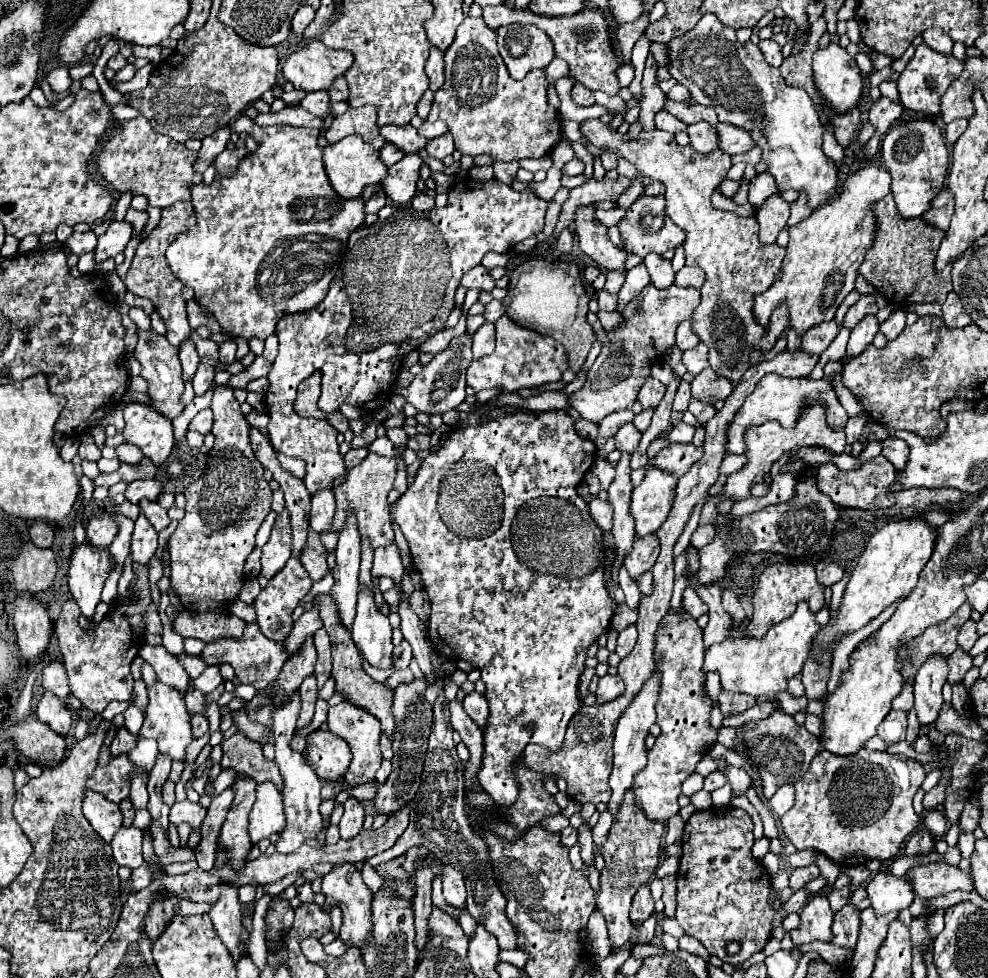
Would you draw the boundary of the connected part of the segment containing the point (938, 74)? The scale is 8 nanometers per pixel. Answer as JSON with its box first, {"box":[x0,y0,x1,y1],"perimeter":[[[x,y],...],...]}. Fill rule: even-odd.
{"box":[897,45,963,115],"perimeter":[[[919,45],[913,59],[907,63],[905,71],[899,75],[897,79],[897,87],[899,87],[899,99],[903,103],[905,109],[911,111],[921,111],[927,115],[939,115],[939,99],[945,93],[945,89],[949,87],[949,83],[959,77],[963,71],[963,63],[957,61],[955,57],[945,57],[941,53],[935,53],[933,49],[929,49],[927,45]]]}

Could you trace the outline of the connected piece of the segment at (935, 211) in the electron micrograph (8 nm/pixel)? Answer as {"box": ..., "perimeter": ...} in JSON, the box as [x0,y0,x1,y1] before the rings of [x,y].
{"box":[921,191,953,231],"perimeter":[[[941,191],[933,201],[931,201],[931,209],[925,211],[921,215],[921,219],[927,223],[927,225],[933,225],[941,231],[947,231],[949,229],[949,221],[951,221],[951,215],[953,215],[953,195],[949,191]]]}

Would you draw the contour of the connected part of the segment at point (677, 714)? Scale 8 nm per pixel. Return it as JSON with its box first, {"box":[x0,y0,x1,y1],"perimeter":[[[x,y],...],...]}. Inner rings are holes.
{"box":[635,609,717,821],"perimeter":[[[669,609],[669,613],[663,617],[657,635],[655,635],[655,661],[657,667],[661,671],[661,691],[659,691],[659,699],[657,699],[657,725],[661,727],[661,735],[655,739],[655,745],[649,749],[647,753],[647,767],[635,775],[635,801],[639,803],[639,807],[647,813],[649,819],[657,819],[657,821],[667,821],[669,817],[679,813],[679,805],[677,805],[677,797],[681,793],[681,783],[695,771],[695,765],[701,761],[701,757],[707,753],[709,747],[713,747],[715,739],[717,739],[717,731],[709,727],[709,711],[711,711],[711,699],[703,699],[701,691],[703,691],[703,683],[705,683],[705,673],[703,673],[703,641],[701,641],[703,633],[701,627],[695,623],[693,617],[689,615],[677,615]]]}

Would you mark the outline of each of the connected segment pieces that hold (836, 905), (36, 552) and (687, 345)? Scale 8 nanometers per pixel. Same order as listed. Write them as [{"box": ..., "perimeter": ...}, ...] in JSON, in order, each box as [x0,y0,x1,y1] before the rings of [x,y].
[{"box":[827,889,847,911],"perimeter":[[[833,889],[827,899],[829,899],[831,909],[833,909],[833,911],[839,911],[841,907],[847,905],[847,891],[843,891],[843,889]]]},{"box":[11,541,57,595],"perimeter":[[[29,541],[23,545],[23,551],[19,553],[11,571],[19,593],[27,591],[35,595],[39,591],[45,591],[57,573],[55,553],[51,549],[39,549]]]},{"box":[675,319,699,351],"perimeter":[[[689,319],[683,321],[683,325],[677,327],[677,343],[675,343],[675,345],[677,345],[681,351],[689,351],[689,349],[693,349],[697,343],[699,343],[699,337],[691,331],[691,321],[689,321]]]}]

